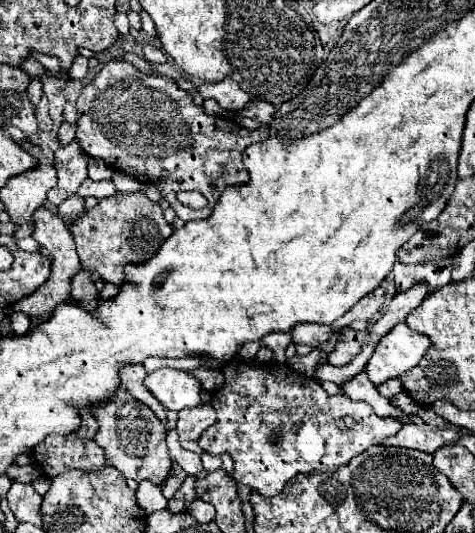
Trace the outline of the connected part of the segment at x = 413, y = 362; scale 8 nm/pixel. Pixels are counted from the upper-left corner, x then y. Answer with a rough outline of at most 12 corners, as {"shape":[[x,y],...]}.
{"shape":[[397,324],[365,366],[379,386],[419,364],[431,340]]}

